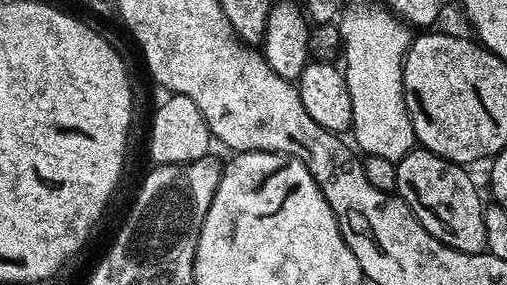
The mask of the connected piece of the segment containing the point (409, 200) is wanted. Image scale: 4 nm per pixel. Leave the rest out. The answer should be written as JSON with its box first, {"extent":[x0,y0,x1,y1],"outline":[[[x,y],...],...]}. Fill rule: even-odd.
{"extent":[396,147,486,253],"outline":[[[415,147],[396,163],[396,179],[397,196],[437,241],[461,253],[481,253],[486,249],[484,200],[474,186],[475,178],[463,166]]]}

